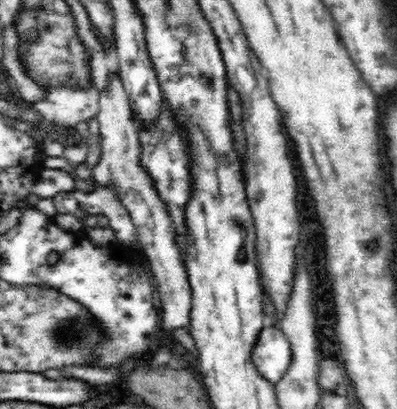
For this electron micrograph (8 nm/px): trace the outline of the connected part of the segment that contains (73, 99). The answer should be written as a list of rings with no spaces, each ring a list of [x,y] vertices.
[[[58,84],[48,88],[44,98],[34,102],[32,108],[56,125],[74,127],[78,122],[87,122],[97,116],[99,96],[100,91],[94,84],[86,90]]]

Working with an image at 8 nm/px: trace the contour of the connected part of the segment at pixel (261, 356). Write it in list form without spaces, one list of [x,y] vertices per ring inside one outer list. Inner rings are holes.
[[[267,323],[258,334],[251,359],[256,370],[272,384],[278,382],[291,361],[288,339],[278,325]]]

